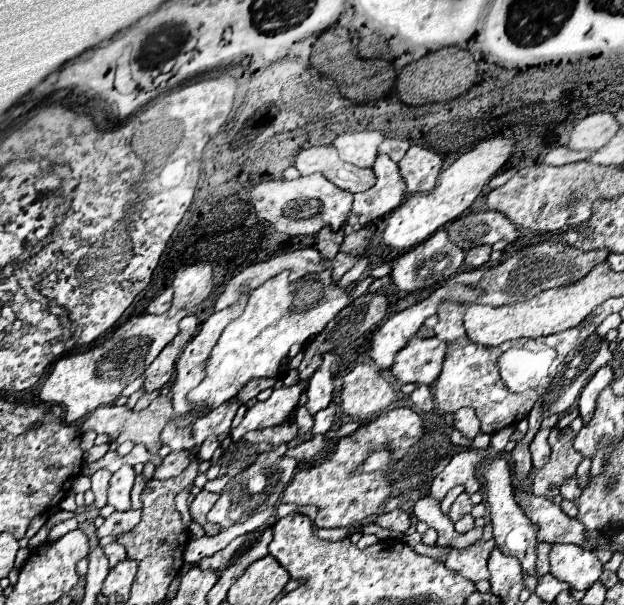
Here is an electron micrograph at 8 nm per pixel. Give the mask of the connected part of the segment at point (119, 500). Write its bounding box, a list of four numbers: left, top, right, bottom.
[108,464,136,510]

